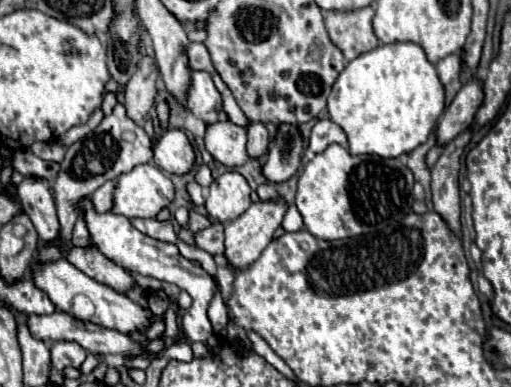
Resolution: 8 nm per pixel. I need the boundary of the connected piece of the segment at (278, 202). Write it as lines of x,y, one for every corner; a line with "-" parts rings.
277,196
275,200
269,202
253,202
247,212
243,212
237,220
229,222
225,226
225,256
229,258
229,266
241,270
253,264
259,258
259,254
265,250
265,246
273,240
273,232
281,226
285,212
287,212
287,202
283,196

